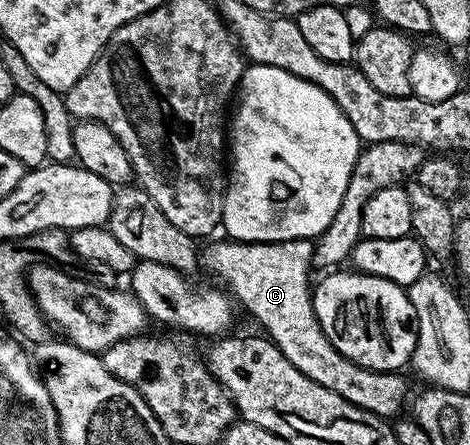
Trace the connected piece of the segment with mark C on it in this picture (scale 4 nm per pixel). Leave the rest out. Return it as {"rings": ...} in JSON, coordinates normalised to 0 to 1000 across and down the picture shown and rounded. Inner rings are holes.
{"rings":[[[630,535],[609,544],[506,544],[502,539],[477,539],[479,544],[447,542],[445,555],[432,562],[432,598],[438,598],[453,616],[464,616],[481,634],[485,658],[557,733],[562,748],[574,769],[653,845],[653,854],[670,854],[670,863],[687,863],[687,872],[698,872],[702,881],[730,890],[730,899],[747,899],[774,921],[798,926],[811,939],[828,944],[855,928],[853,910],[864,910],[866,885],[862,894],[862,858],[845,836],[796,836],[777,822],[755,818],[687,746],[679,719],[670,710],[666,690],[666,654],[662,631],[657,634],[657,598],[668,596],[666,555],[668,546],[655,535]]]}

